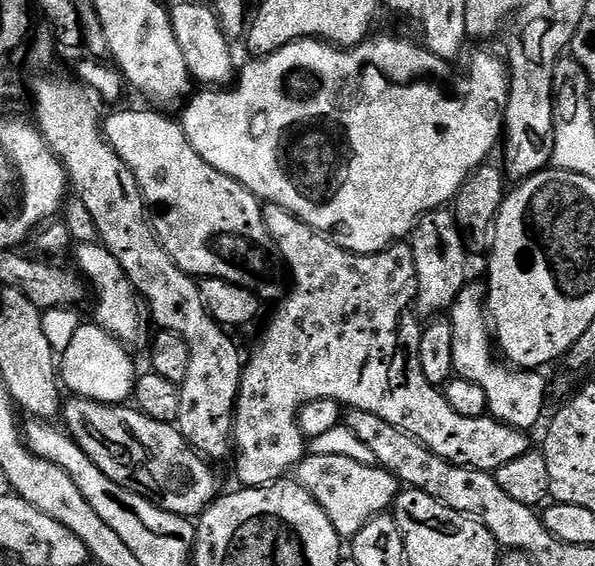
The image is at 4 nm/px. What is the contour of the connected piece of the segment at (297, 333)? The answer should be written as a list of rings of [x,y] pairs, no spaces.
[[[268,204],[263,207],[263,211],[266,228],[270,232],[272,239],[275,240],[276,249],[280,251],[280,257],[290,271],[292,295],[288,299],[285,297],[275,307],[277,310],[273,312],[268,327],[260,334],[260,343],[252,350],[252,359],[249,362],[247,359],[240,371],[240,387],[236,397],[236,419],[232,429],[232,441],[234,443],[234,459],[236,458],[236,474],[240,477],[239,485],[241,487],[268,486],[271,482],[281,481],[287,475],[284,474],[287,470],[288,473],[295,471],[296,466],[304,459],[306,453],[306,439],[300,431],[300,410],[306,403],[319,398],[329,398],[353,410],[374,412],[374,416],[386,420],[386,424],[399,426],[411,438],[416,438],[426,448],[430,448],[430,452],[442,456],[442,460],[446,460],[450,464],[469,466],[475,470],[495,472],[498,468],[502,468],[502,464],[510,464],[510,460],[518,460],[518,456],[526,456],[526,452],[533,449],[534,442],[528,439],[530,438],[529,435],[517,427],[508,426],[491,416],[475,418],[474,416],[462,416],[459,412],[454,412],[454,408],[450,408],[450,404],[444,398],[443,393],[437,387],[432,386],[430,380],[426,380],[426,376],[422,372],[422,363],[418,360],[418,340],[420,339],[422,326],[414,313],[416,273],[414,272],[414,256],[412,255],[411,245],[393,244],[376,254],[351,254],[349,250],[343,250],[340,246],[335,246],[331,238],[309,228],[306,223],[300,218],[294,217],[286,208]]]

